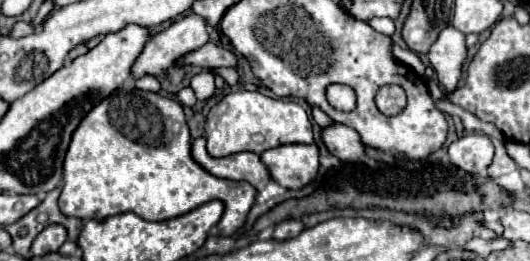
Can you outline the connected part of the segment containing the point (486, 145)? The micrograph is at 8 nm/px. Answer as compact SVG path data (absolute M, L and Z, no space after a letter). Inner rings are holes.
M479 132L467 134L449 146L451 164L474 176L481 177L487 177L489 164L493 162L493 152L495 148L489 136Z

